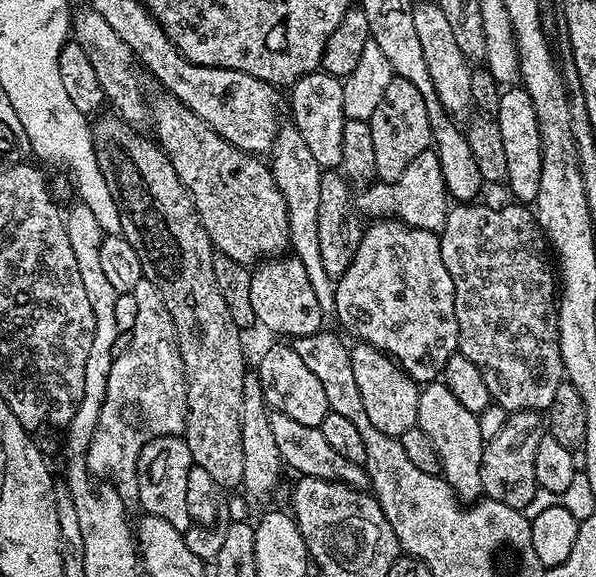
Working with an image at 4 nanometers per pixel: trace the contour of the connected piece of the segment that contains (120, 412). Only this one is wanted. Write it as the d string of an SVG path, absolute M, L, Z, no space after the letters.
M144 278L135 282L132 293L135 303L139 305L135 326L128 337L130 340L125 352L118 351L113 357L111 374L107 374L107 390L99 426L85 456L90 473L94 477L103 476L107 479L104 481L116 488L126 502L136 501L137 498L137 463L143 446L160 436L181 436L185 431L187 418L187 386L183 358L179 354L171 314L167 314L167 306L163 303L163 294L159 294L159 286L155 286L155 282Z

